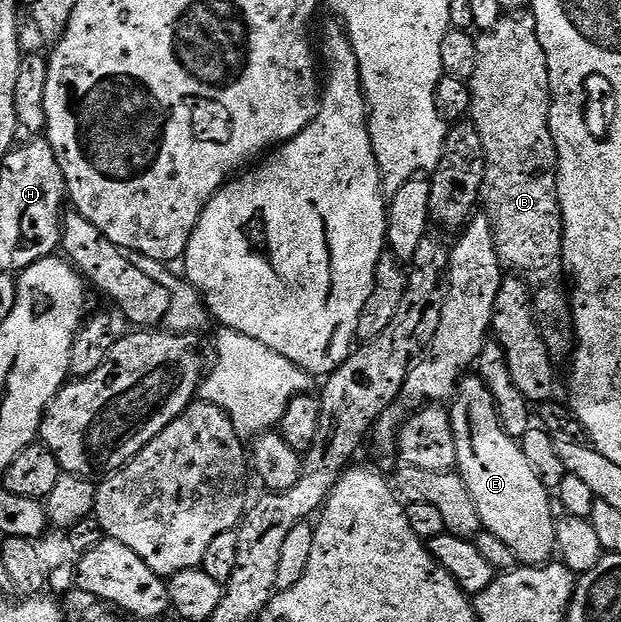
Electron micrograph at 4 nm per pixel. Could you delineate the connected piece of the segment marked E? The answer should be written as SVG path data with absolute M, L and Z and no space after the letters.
M464 377L455 388L453 398L449 403L453 441L457 445L457 473L465 481L469 493L473 493L473 501L477 505L477 513L483 522L483 531L488 531L494 537L501 537L509 549L513 549L516 560L529 567L538 567L552 562L556 554L555 525L557 515L551 512L553 499L549 489L541 485L537 473L533 473L533 465L525 461L522 446L505 433L501 421L497 417L497 409L489 389L478 377Z

